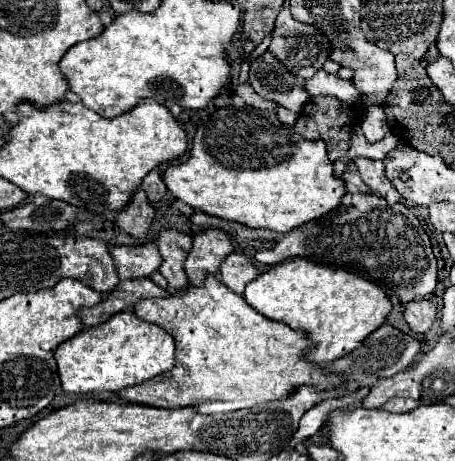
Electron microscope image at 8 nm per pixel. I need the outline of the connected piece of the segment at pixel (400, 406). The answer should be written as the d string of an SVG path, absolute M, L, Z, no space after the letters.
M389 399L389 403L385 403L383 409L389 413L407 413L417 407L419 407L419 403L415 399Z

